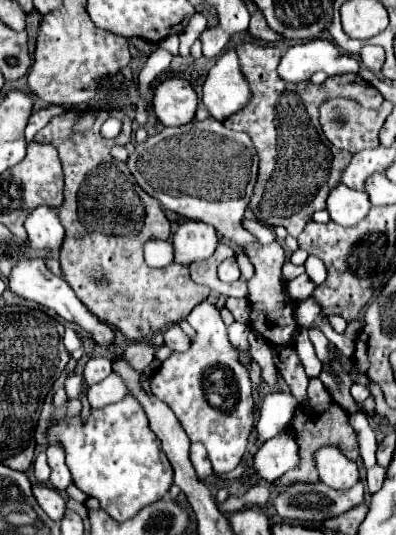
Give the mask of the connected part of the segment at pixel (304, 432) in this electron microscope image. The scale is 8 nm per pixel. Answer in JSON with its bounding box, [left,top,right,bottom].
[275,379,359,485]

